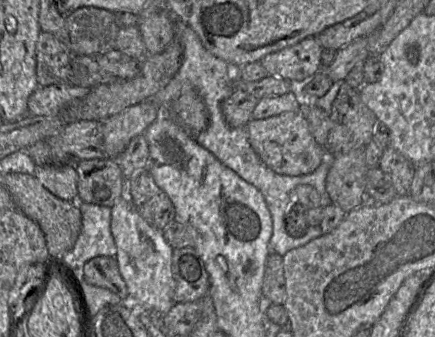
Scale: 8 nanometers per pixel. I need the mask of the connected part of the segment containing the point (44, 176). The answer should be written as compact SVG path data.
M74 162L38 166L34 170L33 177L62 200L75 201L78 199L78 175Z

